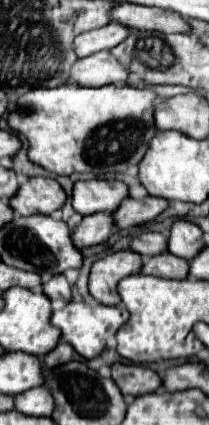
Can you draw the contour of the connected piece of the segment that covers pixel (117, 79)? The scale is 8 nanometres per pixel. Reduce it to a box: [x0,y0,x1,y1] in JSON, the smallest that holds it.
[70,51,128,87]

